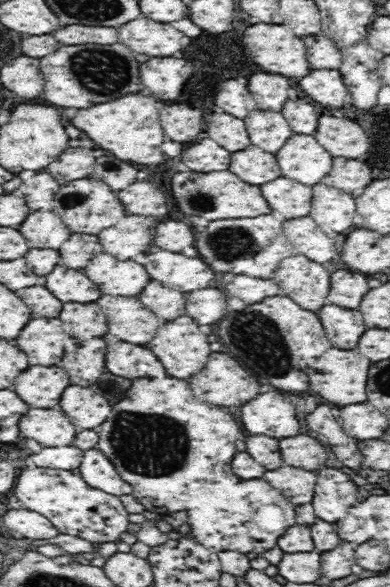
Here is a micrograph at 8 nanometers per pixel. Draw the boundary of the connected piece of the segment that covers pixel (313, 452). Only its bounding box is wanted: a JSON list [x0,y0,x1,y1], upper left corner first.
[279,435,333,471]

